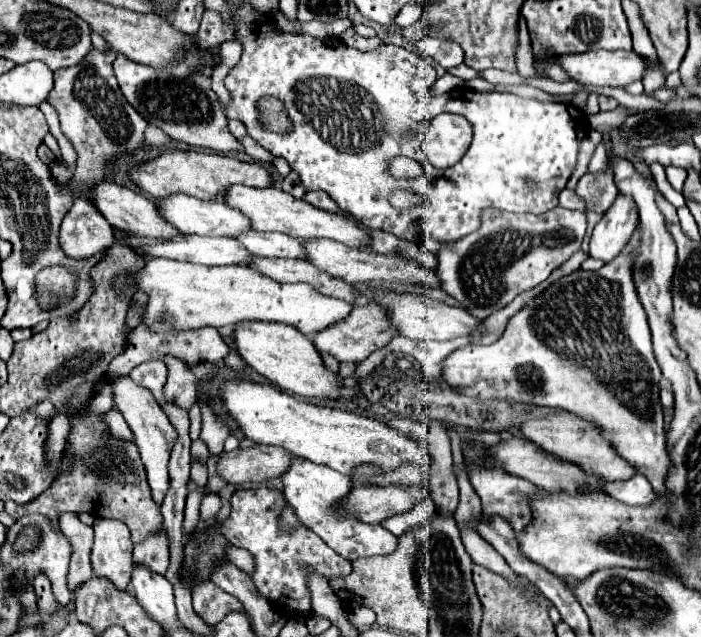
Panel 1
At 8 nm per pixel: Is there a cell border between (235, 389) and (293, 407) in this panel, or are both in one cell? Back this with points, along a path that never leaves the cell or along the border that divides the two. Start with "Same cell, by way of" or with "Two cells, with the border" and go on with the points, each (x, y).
Same cell, by way of (286, 400)

